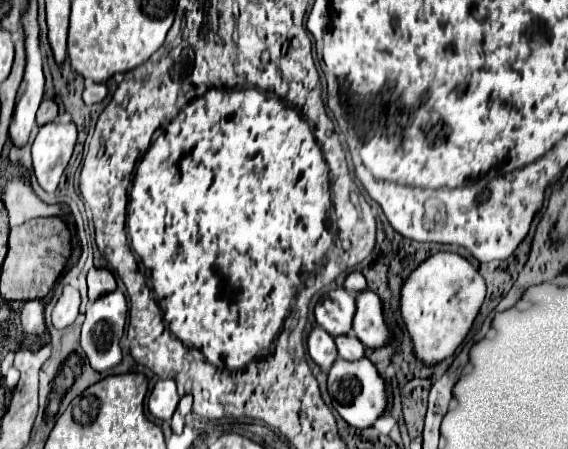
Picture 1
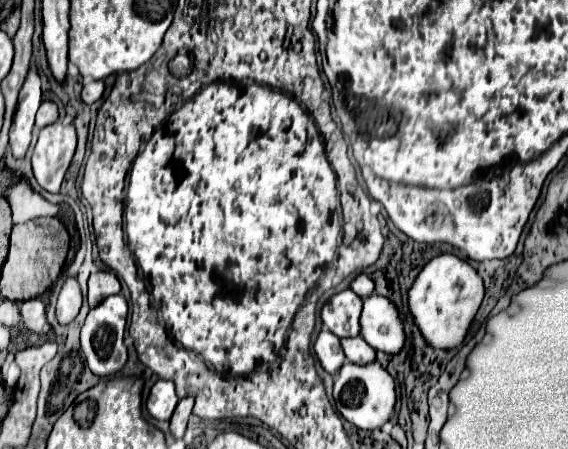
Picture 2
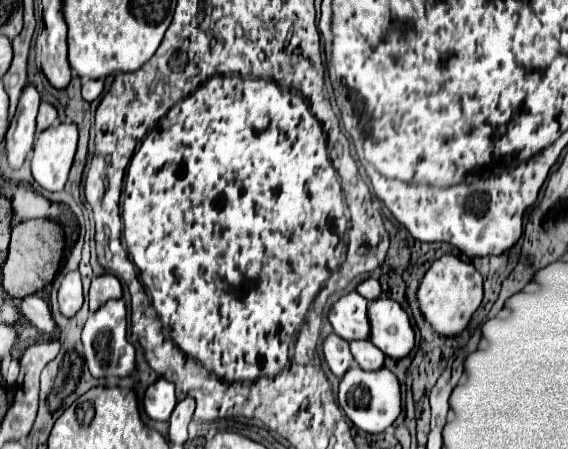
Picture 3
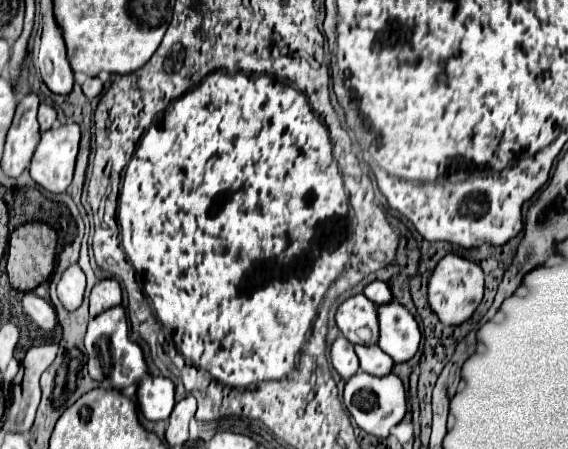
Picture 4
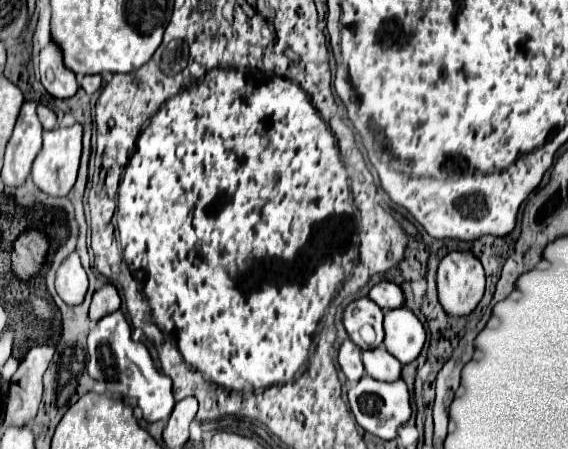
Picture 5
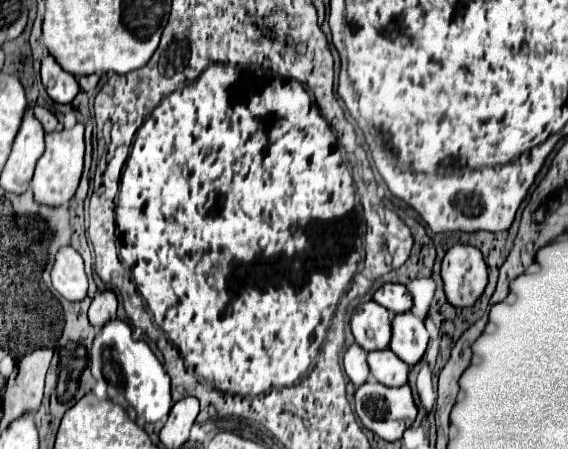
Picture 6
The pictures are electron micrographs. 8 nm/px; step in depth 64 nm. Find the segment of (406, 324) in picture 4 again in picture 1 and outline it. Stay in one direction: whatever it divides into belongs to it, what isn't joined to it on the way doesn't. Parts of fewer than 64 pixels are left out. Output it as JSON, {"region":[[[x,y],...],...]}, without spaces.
{"region":[[[362,290],[356,294],[356,314],[352,318],[352,332],[368,348],[384,346],[390,340],[380,300],[372,290]]]}

